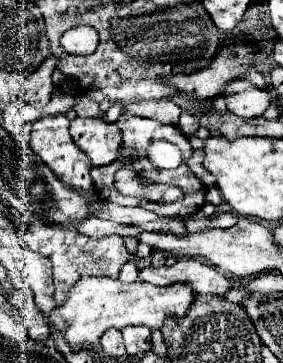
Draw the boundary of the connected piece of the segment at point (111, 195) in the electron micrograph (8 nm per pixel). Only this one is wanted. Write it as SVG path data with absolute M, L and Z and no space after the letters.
M117 158L107 166L93 166L91 168L91 178L93 178L93 186L95 186L97 196L107 202L115 202L115 204L123 204L123 196L113 186L113 174L121 166L121 162L123 162L123 158Z

